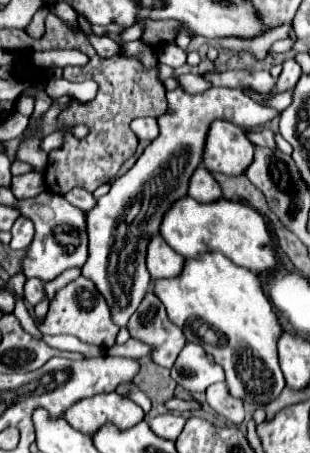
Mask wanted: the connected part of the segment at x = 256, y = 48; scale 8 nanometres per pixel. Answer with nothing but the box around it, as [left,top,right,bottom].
[217,24,291,60]

